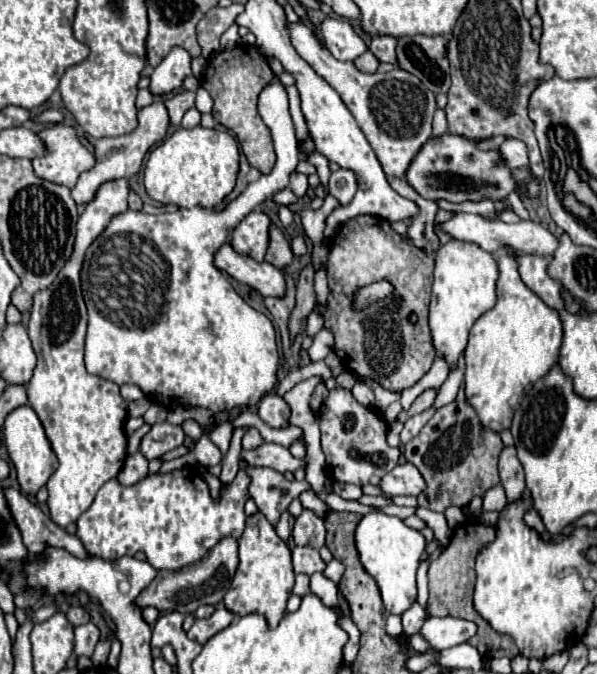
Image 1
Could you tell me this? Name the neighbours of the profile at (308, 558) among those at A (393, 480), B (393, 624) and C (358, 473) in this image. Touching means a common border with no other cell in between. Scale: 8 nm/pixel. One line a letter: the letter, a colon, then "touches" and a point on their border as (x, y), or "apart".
A: apart
B: apart
C: apart

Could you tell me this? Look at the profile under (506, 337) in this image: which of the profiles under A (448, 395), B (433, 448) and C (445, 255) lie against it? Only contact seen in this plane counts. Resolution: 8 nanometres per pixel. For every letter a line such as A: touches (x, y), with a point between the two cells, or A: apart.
A: touches (463, 371)
B: touches (479, 418)
C: touches (488, 309)

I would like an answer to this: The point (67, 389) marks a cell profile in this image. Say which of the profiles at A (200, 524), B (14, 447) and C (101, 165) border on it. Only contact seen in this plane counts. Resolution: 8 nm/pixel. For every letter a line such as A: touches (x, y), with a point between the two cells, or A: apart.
A: touches (94, 497)
B: touches (47, 439)
C: touches (104, 183)

